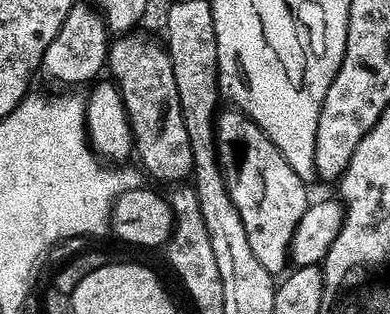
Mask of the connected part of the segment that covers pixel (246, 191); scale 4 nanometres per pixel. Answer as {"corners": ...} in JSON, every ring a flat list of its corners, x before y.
{"corners":[[231,108,231,118,223,122,223,130,215,127,215,146,219,149,219,163,223,166,223,179,227,185,227,191,233,204,237,204,237,212,241,214,241,224,245,224,249,244,253,247,257,260,264,266,265,272,276,276,282,275,289,266,293,228,297,228,297,220,301,220,309,204,308,183,303,182,301,176,293,172,293,168,289,168,289,160,285,160,285,156,273,144,273,140,265,136,262,128,240,110]]}

